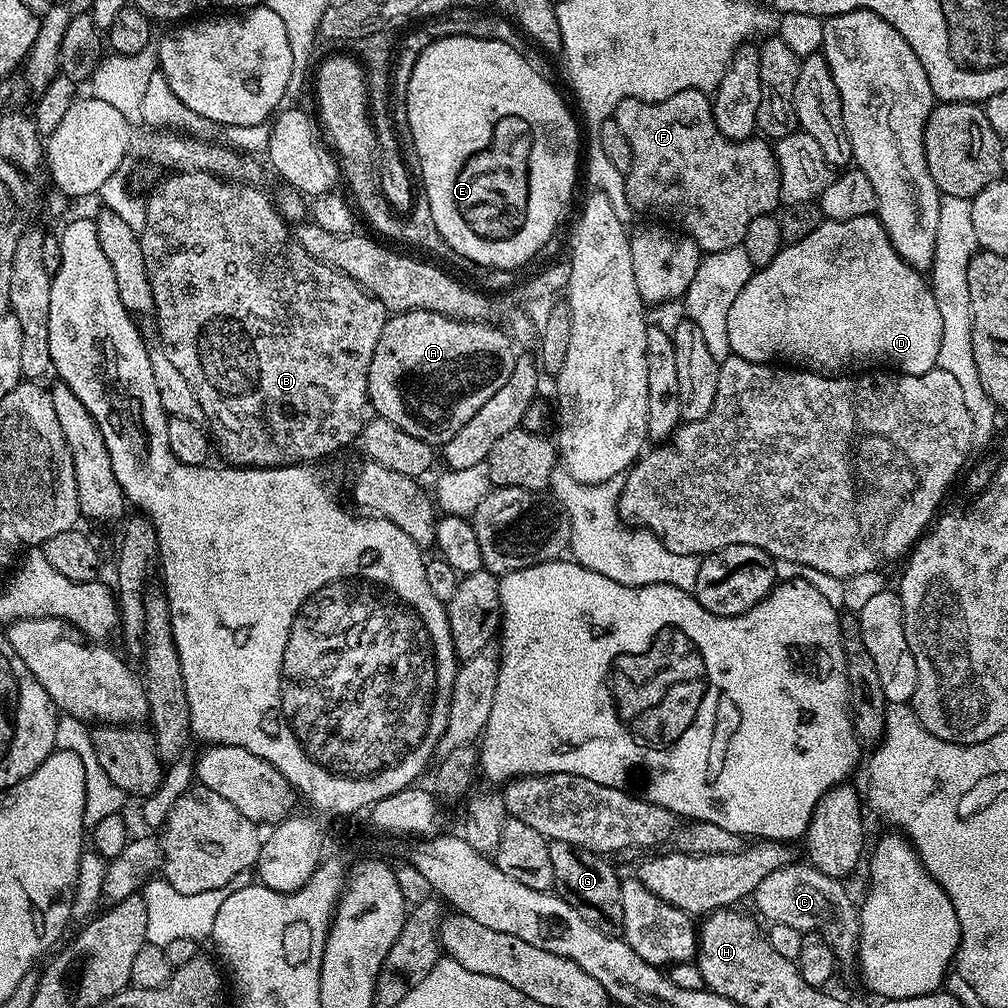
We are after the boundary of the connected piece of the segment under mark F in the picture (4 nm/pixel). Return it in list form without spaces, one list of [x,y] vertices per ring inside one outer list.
[[[682,90],[653,104],[626,98],[616,107],[614,119],[618,130],[622,130],[630,142],[632,170],[624,178],[629,208],[633,213],[657,216],[660,219],[657,221],[678,226],[679,231],[697,244],[701,253],[741,247],[746,238],[746,226],[750,226],[754,218],[771,216],[781,207],[780,171],[773,145],[764,138],[726,138],[716,128],[712,100],[705,93]]]

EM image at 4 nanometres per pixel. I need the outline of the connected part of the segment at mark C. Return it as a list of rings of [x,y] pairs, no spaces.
[[[789,862],[785,868],[766,874],[754,893],[756,908],[773,924],[794,926],[801,934],[819,933],[834,950],[841,965],[857,959],[860,946],[860,910],[857,901],[848,897],[841,881],[822,874],[807,862]]]

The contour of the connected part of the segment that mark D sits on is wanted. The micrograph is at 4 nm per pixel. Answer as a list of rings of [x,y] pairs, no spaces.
[[[875,215],[849,220],[825,219],[818,230],[806,234],[793,244],[784,244],[777,256],[765,268],[757,268],[752,273],[750,282],[742,286],[742,294],[734,298],[730,306],[730,318],[726,318],[726,334],[730,334],[731,355],[741,356],[750,362],[771,364],[779,362],[784,366],[791,366],[796,370],[818,372],[821,374],[840,374],[851,366],[855,360],[873,360],[873,365],[883,366],[885,369],[899,372],[905,376],[921,376],[938,365],[938,346],[942,346],[942,314],[938,314],[938,302],[934,302],[931,283],[926,279],[925,273],[911,268],[900,257],[898,250],[884,234],[882,222]]]

